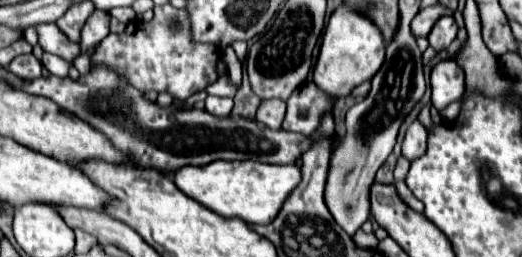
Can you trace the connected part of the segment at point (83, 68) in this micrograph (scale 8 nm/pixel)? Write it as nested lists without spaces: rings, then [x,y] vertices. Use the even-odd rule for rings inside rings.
[[[97,46],[90,48],[86,54],[81,55],[74,60],[73,65],[78,69],[81,75],[85,75],[89,72],[91,56],[93,55],[93,52],[95,52],[96,48]]]

